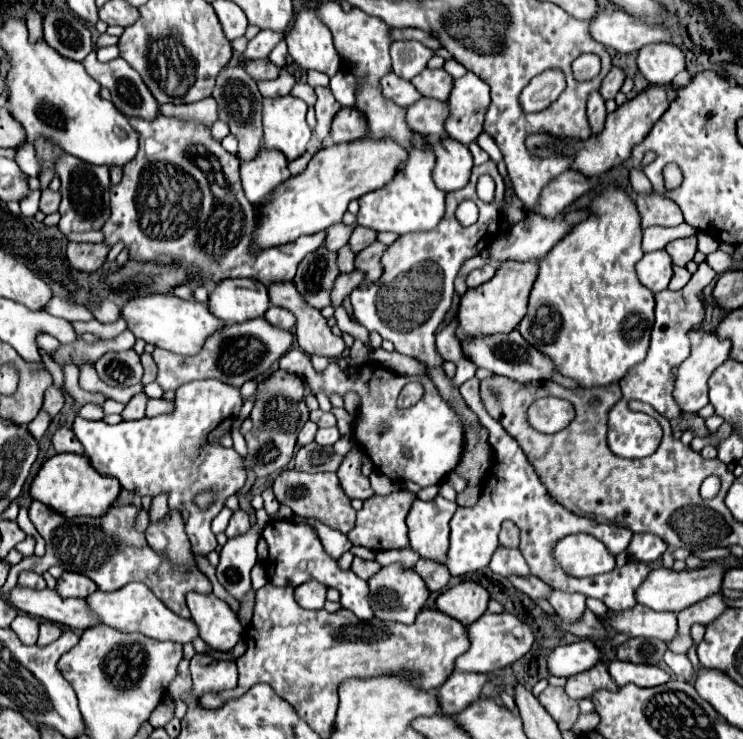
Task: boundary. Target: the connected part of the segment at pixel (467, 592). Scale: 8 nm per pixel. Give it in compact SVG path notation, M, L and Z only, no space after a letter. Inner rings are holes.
M460 582L448 590L444 590L436 598L436 606L440 612L456 618L464 626L476 622L488 608L490 594L484 586L476 582Z

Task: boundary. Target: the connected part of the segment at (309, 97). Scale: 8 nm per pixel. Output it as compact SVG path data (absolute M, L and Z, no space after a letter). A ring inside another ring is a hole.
M296 82L290 94L292 94L292 96L296 96L296 98L300 98L300 100L304 100L308 106L314 106L314 102L316 102L314 88L312 88L312 86L308 86L308 84L304 84L304 82Z

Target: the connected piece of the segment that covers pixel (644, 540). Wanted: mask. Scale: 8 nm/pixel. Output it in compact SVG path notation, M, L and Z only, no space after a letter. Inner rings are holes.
M634 534L626 548L626 554L636 562L650 564L650 562L656 562L666 548L668 546L654 534Z

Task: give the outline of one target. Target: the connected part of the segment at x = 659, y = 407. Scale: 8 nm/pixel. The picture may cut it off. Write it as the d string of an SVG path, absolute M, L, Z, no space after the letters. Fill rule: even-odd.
M702 262L696 270L696 274L692 274L690 282L678 290L678 292L670 292L670 290L662 290L656 294L656 322L652 328L652 340L650 340L650 350L648 356L642 364L634 366L628 376L624 376L624 380L620 380L620 388L622 388L622 398L626 398L626 402L631 400L640 400L650 404L656 412L660 412L662 416L666 416L668 420L680 418L682 410L676 404L676 398L672 396L672 388L674 388L674 368L680 366L692 350L692 342L688 338L688 332L694 330L696 326L702 324L706 308L702 302L702 290L704 286L708 286L714 280L714 272L712 268Z

